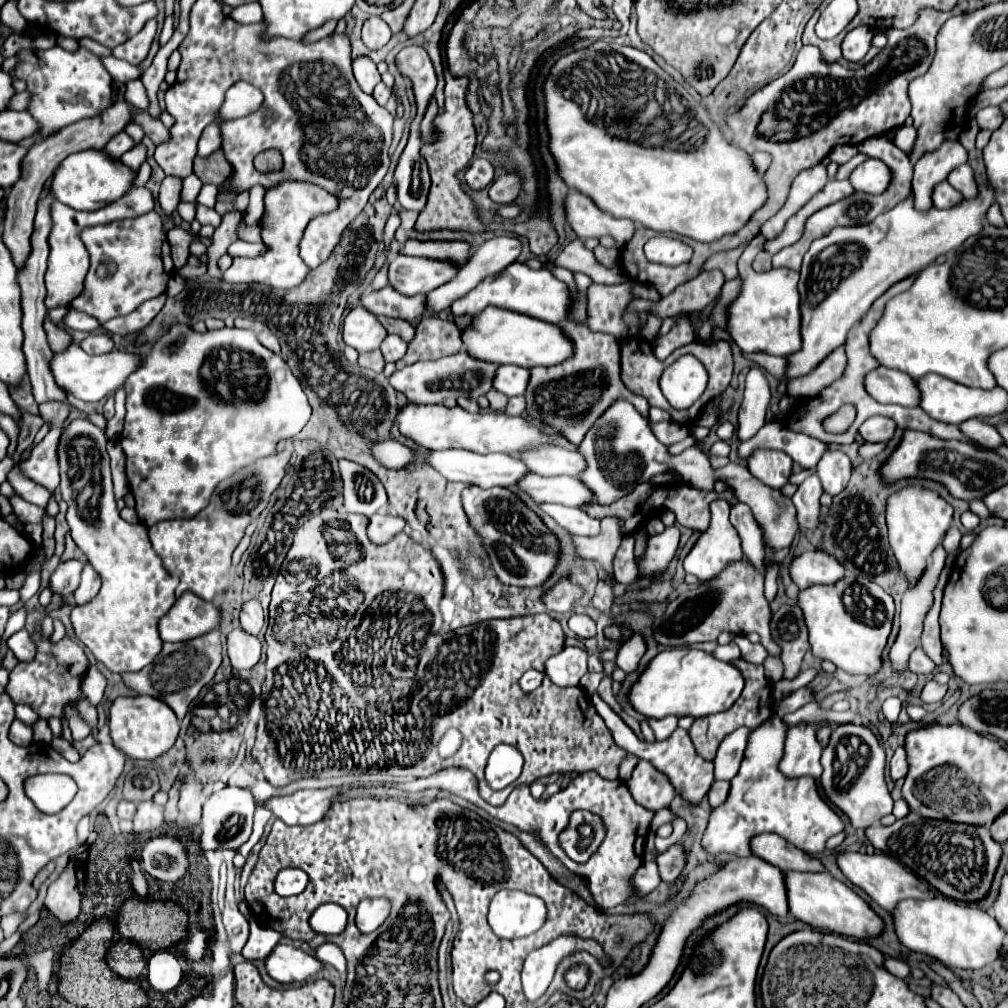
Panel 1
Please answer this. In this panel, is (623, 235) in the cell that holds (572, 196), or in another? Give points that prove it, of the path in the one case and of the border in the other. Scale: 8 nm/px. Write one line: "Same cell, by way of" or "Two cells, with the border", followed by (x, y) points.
Same cell, by way of (573, 204)

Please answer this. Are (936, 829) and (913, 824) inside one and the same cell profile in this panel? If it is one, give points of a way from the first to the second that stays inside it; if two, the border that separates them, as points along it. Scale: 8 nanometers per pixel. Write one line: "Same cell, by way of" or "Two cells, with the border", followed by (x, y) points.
Same cell, by way of (922, 839)

